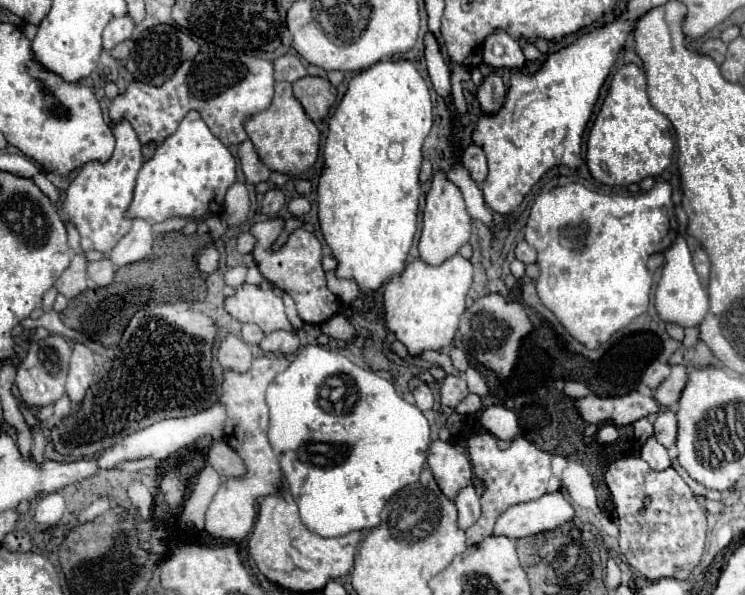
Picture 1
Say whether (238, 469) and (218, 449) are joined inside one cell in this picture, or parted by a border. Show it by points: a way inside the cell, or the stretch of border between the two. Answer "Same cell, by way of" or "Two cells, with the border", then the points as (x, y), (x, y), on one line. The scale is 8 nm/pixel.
Same cell, by way of (228, 459)

